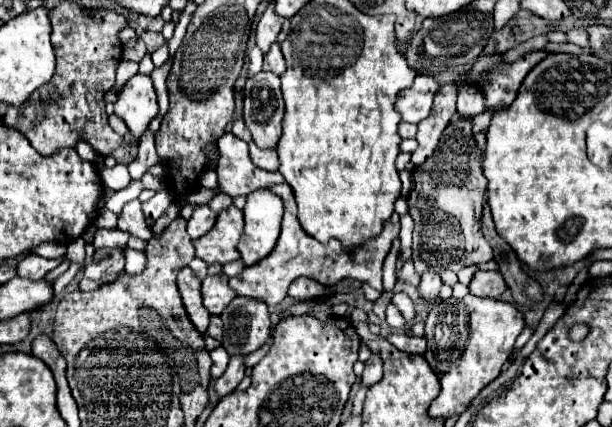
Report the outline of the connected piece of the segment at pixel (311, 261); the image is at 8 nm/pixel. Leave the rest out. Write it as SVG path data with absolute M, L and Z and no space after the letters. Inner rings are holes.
M287 182L283 184L273 184L271 192L277 194L283 200L285 206L285 216L281 222L281 236L275 246L275 250L263 258L259 264L245 268L239 278L231 278L229 286L239 294L239 296L249 296L257 300L265 300L269 306L279 304L287 296L289 284L299 278L299 276L309 276L315 278L317 282L323 282L323 286L335 286L343 278L355 278L359 282L369 282L375 290L383 292L383 282L381 282L381 266L385 256L389 254L391 242L399 236L399 214L393 212L391 218L383 224L381 234L377 234L367 246L359 246L353 252L345 250L339 240L329 240L327 244L317 242L315 238L307 236L305 230L301 228L297 220L297 206L295 206L295 196L291 194L291 186Z

